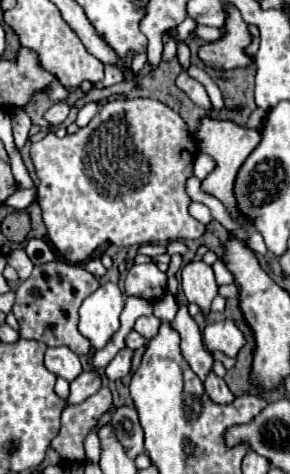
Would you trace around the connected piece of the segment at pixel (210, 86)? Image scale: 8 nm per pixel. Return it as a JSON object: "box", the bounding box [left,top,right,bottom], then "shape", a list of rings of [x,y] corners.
{"box":[190,66,224,109],"shape":[[[192,66],[191,71],[195,71],[195,69],[196,75],[190,74],[190,76],[202,82],[213,107],[216,109],[223,109],[224,101],[216,83],[210,79],[209,74],[207,76],[206,72],[201,71],[197,66]]]}

